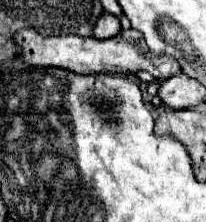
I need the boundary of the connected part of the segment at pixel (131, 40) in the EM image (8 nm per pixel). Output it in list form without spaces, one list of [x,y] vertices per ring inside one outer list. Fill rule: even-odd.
[[[20,29],[16,35],[16,45],[20,47],[20,61],[32,67],[62,67],[70,69],[80,75],[88,73],[138,73],[146,69],[148,73],[156,75],[156,79],[166,79],[170,75],[180,73],[178,63],[170,57],[156,57],[148,51],[146,43],[142,41],[140,33],[134,29],[120,31],[112,39],[94,39],[94,37],[80,37],[80,35],[60,35],[60,37],[42,37],[38,31]]]

